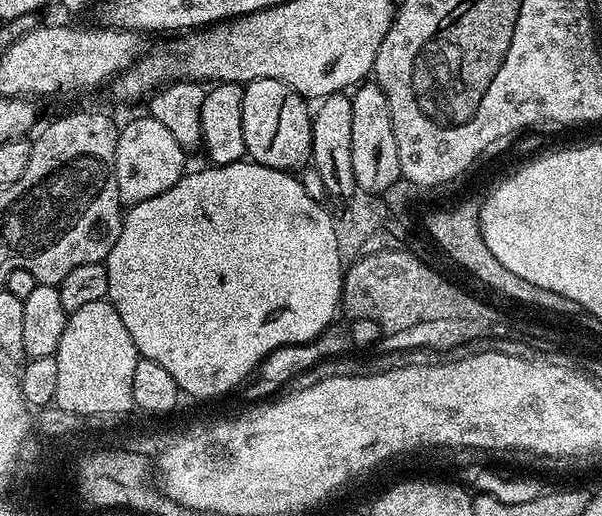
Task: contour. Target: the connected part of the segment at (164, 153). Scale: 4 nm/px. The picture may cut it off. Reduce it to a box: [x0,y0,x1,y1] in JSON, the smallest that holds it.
[115,114,187,206]

